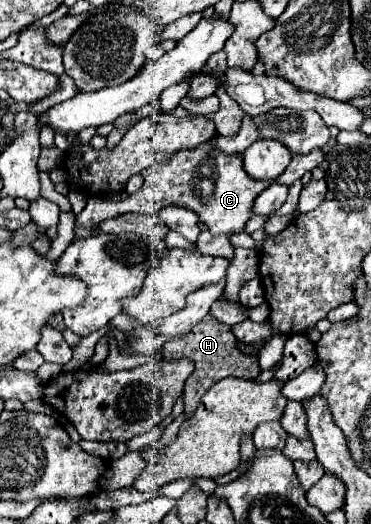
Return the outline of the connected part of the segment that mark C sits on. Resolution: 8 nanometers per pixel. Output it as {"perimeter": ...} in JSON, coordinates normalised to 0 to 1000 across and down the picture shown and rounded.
{"perimeter":[[[542,277],[526,284],[488,284],[445,315],[396,319],[385,326],[385,338],[391,338],[391,353],[332,387],[299,387],[272,376],[240,376],[235,395],[202,414],[202,452],[235,452],[235,445],[224,445],[235,429],[256,429],[256,422],[283,422],[288,414],[310,414],[310,406],[407,410],[407,406],[429,406],[439,391],[477,391],[526,403],[536,418],[558,426],[569,448],[650,445],[666,422],[687,410],[682,406],[687,376],[725,353],[725,345],[687,345],[666,338],[644,296],[601,296],[574,284],[563,288],[558,281]]]}

